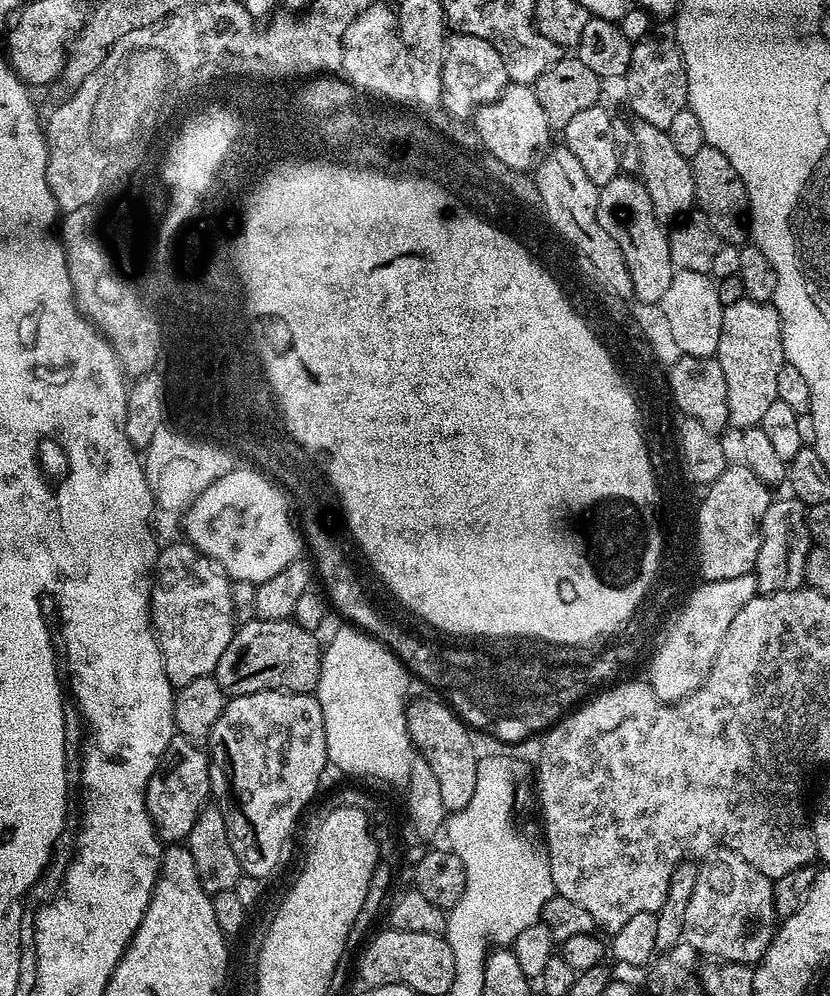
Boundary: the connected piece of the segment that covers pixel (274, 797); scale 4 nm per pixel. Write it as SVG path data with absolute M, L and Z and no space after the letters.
M273 690L231 697L218 716L218 722L210 730L206 744L210 749L211 764L236 764L236 768L248 768L248 772L252 764L252 776L258 776L268 784L268 810L272 810L270 818L290 818L290 823L295 826L301 823L304 807L311 802L324 776L324 767L330 763L322 706L316 701L315 695L306 692Z

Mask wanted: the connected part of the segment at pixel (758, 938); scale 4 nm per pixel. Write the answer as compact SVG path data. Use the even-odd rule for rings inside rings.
M717 847L705 860L708 861L701 866L696 881L690 884L683 943L689 944L701 957L708 956L704 958L716 962L755 966L766 954L778 927L778 917L772 901L772 880L728 847Z

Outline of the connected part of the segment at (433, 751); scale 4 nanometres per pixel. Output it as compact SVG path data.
M416 700L407 705L408 736L412 739L415 751L425 760L434 772L434 778L438 778L438 791L442 793L442 802L449 813L462 810L466 802L474 796L474 782L478 782L478 755L472 745L473 733L470 728L453 711L447 703L439 704L436 700Z

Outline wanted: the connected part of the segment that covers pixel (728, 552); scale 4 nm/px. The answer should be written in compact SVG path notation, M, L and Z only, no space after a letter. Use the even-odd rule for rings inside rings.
M742 462L729 463L714 483L707 485L704 501L696 512L694 531L700 535L699 574L705 581L749 575L756 567L760 545L760 519L772 505L773 493Z

